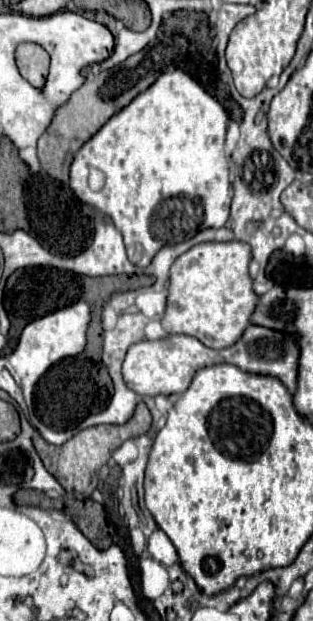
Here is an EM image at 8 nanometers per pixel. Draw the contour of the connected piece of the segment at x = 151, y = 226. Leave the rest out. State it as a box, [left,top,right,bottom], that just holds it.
[70,70,230,268]

